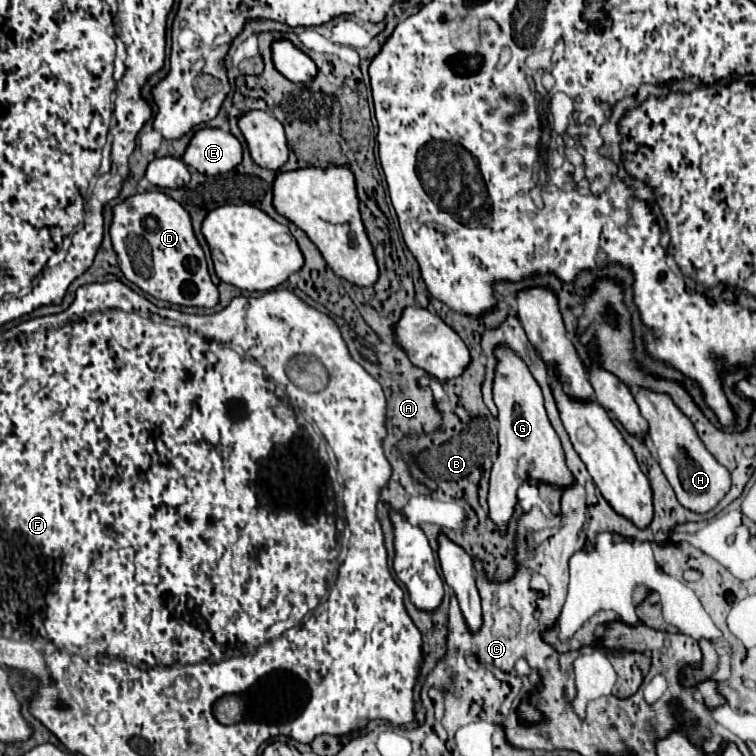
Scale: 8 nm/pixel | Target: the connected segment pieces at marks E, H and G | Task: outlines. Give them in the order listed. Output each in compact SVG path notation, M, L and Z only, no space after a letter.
M203 128L193 136L183 162L205 176L219 176L239 166L241 158L243 148L233 134L225 134L219 128Z
M635 390L633 396L639 404L641 416L649 422L649 442L655 446L659 466L665 472L669 484L673 486L677 500L691 512L707 514L729 492L729 488L731 488L729 470L725 466L721 466L707 452L707 448L699 440L693 424L689 422L689 418L673 404L673 400L667 394Z
M497 348L497 358L499 368L495 374L493 400L499 408L499 456L489 478L489 518L495 522L501 534L507 534L517 504L517 488L523 482L533 478L537 482L565 490L571 488L575 480L573 472L569 472L565 464L561 440L547 418L541 388L533 380L529 368L509 348Z

